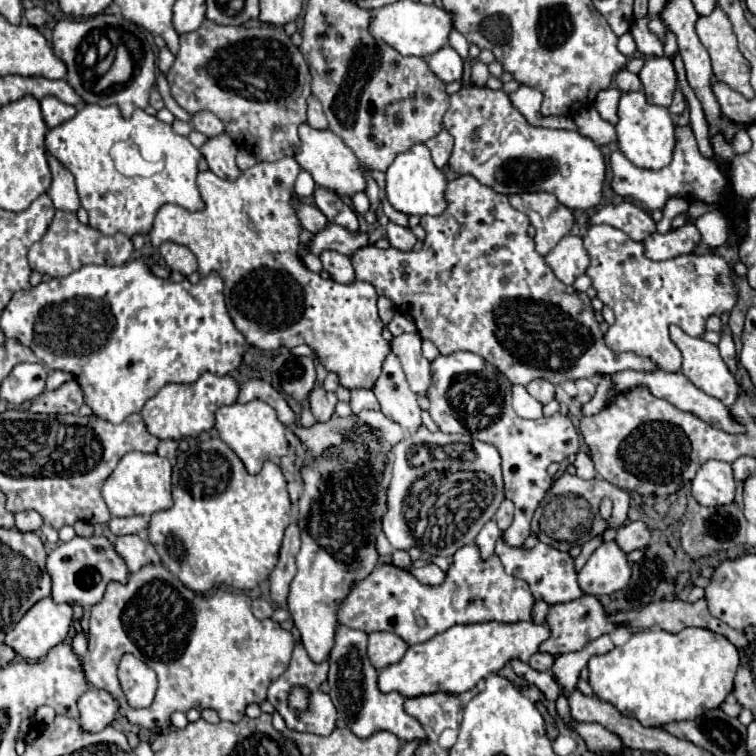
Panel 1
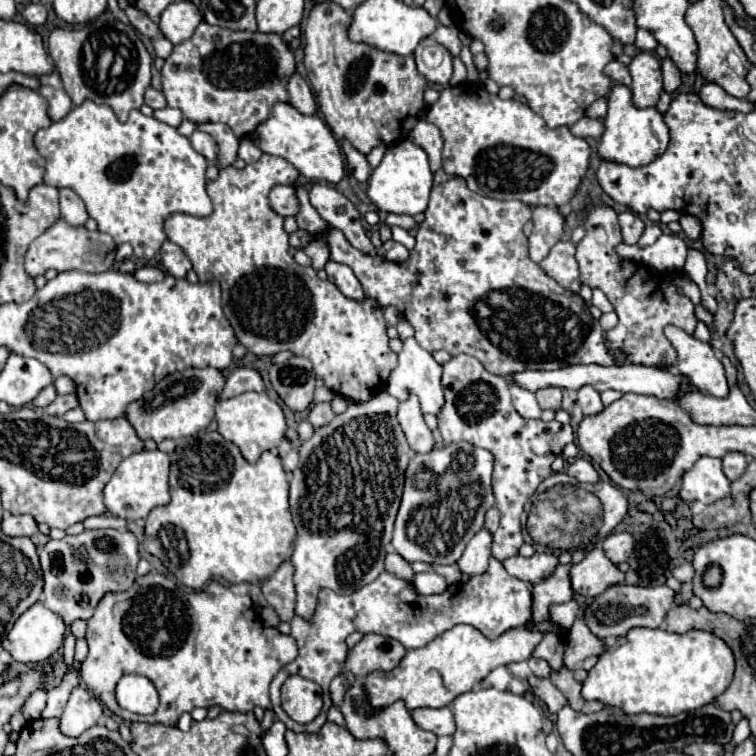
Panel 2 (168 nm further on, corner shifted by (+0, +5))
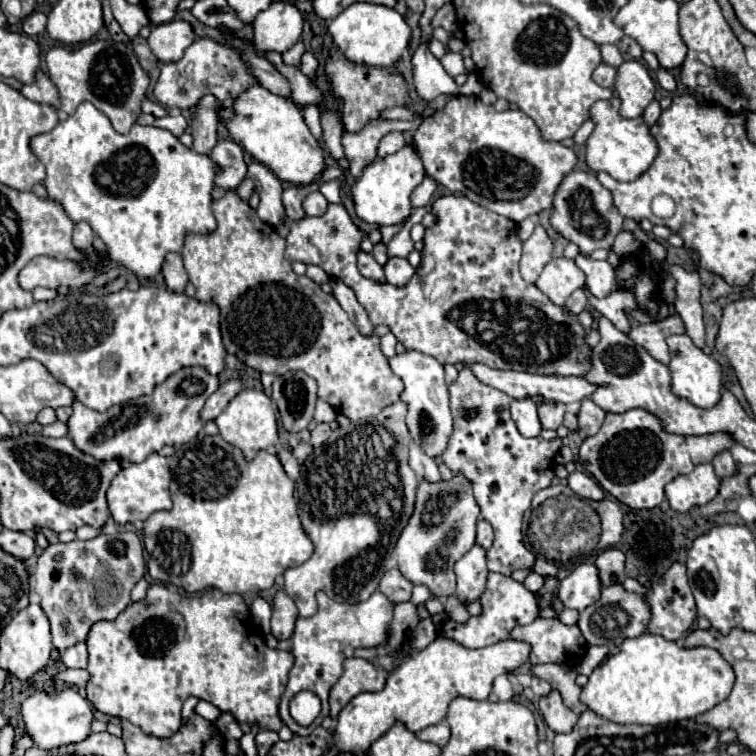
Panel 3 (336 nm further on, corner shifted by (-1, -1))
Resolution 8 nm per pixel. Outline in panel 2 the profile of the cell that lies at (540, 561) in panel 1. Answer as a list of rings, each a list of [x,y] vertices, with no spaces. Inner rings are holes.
[[[536,552],[532,558],[524,558],[524,556],[512,556],[508,560],[504,560],[504,568],[508,570],[508,574],[526,580],[526,582],[540,582],[544,578],[548,578],[554,568],[558,566],[558,560],[554,554],[546,554],[546,552]]]

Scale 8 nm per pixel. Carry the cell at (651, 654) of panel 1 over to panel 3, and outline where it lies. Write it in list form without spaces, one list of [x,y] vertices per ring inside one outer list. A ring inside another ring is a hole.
[[[655,634],[627,638],[619,652],[603,660],[589,676],[581,702],[617,724],[667,724],[695,718],[723,702],[735,684],[731,664],[713,648],[681,648]]]

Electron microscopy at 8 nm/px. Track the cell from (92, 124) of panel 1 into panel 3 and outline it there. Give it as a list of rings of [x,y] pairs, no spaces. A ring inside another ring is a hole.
[[[83,102],[75,114],[63,118],[51,132],[35,136],[31,140],[31,150],[47,168],[43,184],[49,198],[59,200],[73,222],[89,222],[93,232],[105,242],[109,260],[141,278],[157,276],[165,254],[179,252],[187,232],[207,234],[215,230],[215,216],[211,210],[215,164],[209,156],[183,146],[169,130],[133,124],[127,134],[119,134],[103,112],[91,102]]]

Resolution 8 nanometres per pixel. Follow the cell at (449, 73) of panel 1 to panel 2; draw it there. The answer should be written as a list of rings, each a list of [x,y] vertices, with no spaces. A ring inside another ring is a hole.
[[[422,44],[414,50],[414,60],[416,60],[416,66],[418,66],[418,72],[430,82],[430,84],[440,84],[440,86],[448,86],[450,78],[452,78],[452,56],[448,50],[442,50],[444,54],[444,60],[440,66],[436,68],[428,68],[424,62],[422,62]]]

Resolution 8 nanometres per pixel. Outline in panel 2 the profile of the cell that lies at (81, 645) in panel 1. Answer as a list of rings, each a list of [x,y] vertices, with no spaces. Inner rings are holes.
[[[68,672],[60,682],[60,686],[56,686],[54,690],[48,690],[48,702],[46,702],[46,708],[42,710],[42,718],[58,718],[66,706],[66,700],[72,688],[76,686],[78,686],[76,672]]]

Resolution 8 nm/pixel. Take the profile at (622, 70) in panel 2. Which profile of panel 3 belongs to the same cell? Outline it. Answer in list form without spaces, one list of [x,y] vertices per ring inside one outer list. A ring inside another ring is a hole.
[[[599,64],[597,70],[593,72],[593,80],[595,80],[599,86],[615,88],[615,74],[617,74],[617,68],[613,68],[613,66],[609,66],[609,64]]]

